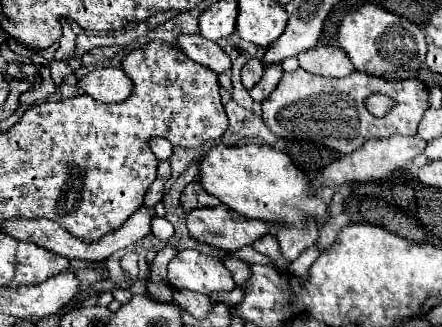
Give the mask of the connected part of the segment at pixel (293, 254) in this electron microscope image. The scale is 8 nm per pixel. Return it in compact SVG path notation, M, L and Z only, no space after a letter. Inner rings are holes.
M308 219L308 229L296 229L296 227L278 227L276 237L282 247L282 255L286 261L294 261L300 251L316 243L318 239L318 227L314 219Z

